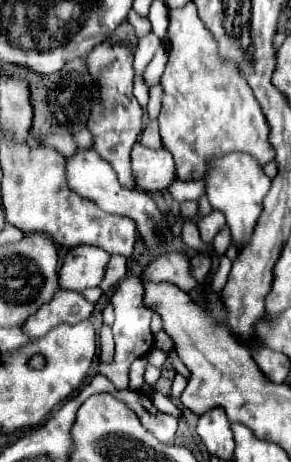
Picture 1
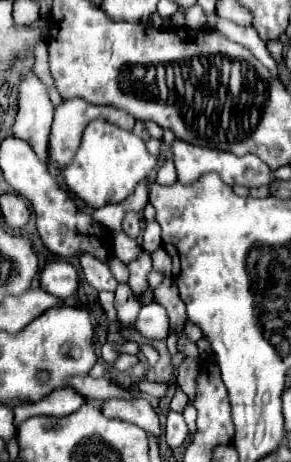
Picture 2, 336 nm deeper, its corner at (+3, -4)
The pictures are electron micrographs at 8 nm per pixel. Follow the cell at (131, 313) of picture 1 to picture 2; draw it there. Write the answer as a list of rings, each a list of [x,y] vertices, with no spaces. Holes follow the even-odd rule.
[[[151,302],[141,306],[141,312],[137,316],[135,328],[145,336],[145,338],[155,338],[155,340],[163,340],[167,338],[169,332],[169,318],[163,306]]]

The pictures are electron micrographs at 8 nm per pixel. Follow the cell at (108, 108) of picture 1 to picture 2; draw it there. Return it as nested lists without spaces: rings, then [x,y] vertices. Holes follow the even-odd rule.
[[[79,98],[61,102],[55,108],[53,124],[51,124],[51,134],[49,134],[49,160],[53,160],[53,164],[57,164],[57,168],[67,168],[71,164],[75,152],[81,146],[81,136],[83,136],[85,126],[91,120],[95,120],[95,118],[111,120],[111,124],[121,126],[125,130],[133,130],[133,126],[135,126],[135,118],[131,114],[127,114],[123,110],[117,110],[117,108],[111,108],[111,106],[93,106],[93,104],[87,104],[85,100],[79,100]]]

